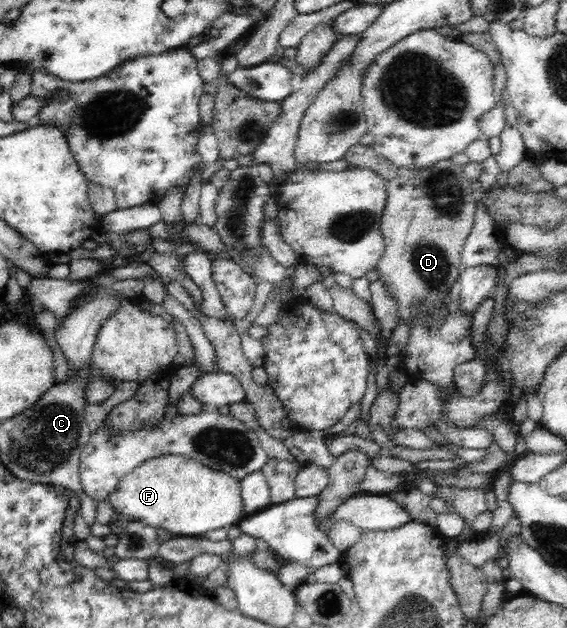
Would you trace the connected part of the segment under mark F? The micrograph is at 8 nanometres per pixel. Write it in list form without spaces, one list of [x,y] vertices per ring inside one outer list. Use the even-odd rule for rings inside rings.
[[[169,454],[144,461],[121,477],[107,501],[114,512],[129,521],[162,527],[175,536],[203,537],[207,531],[228,528],[245,517],[240,481],[185,455]]]

